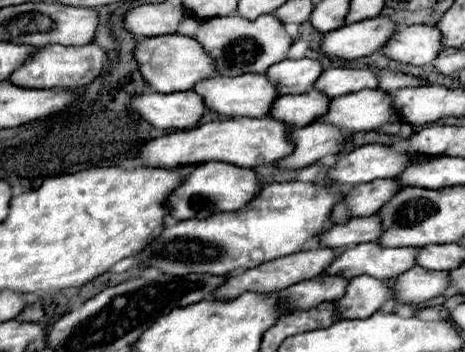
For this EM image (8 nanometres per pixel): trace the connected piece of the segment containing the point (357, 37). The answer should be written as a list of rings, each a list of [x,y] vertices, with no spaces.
[[[373,17],[359,23],[343,25],[337,31],[325,33],[325,39],[321,43],[321,49],[327,55],[335,55],[339,59],[351,61],[359,57],[367,57],[383,47],[391,35],[397,31],[397,23],[389,17]]]

